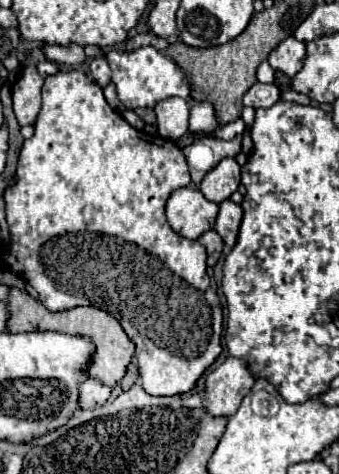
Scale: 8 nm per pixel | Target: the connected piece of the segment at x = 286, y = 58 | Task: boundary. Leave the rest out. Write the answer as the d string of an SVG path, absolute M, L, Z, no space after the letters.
M294 37L284 39L278 43L278 47L268 55L268 63L272 69L286 73L288 77L294 77L302 69L302 61L306 57L306 45L296 41Z

